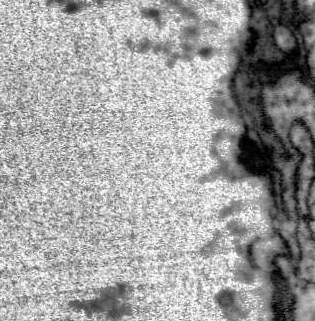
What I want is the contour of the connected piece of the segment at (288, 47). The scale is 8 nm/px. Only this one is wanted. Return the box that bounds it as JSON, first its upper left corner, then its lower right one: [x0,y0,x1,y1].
[273,25,297,53]

